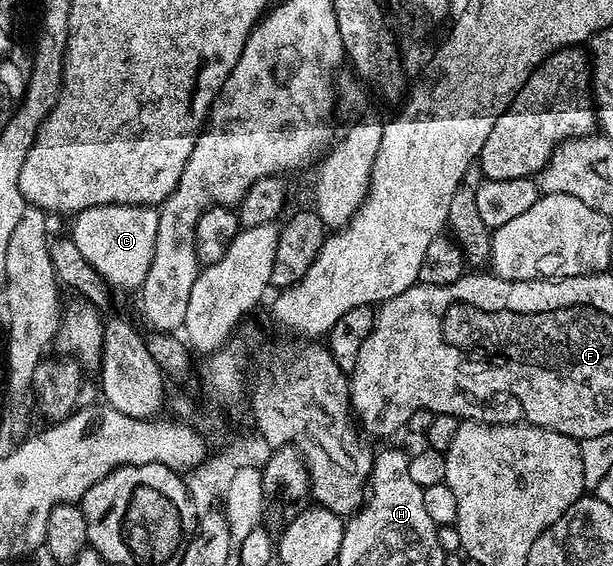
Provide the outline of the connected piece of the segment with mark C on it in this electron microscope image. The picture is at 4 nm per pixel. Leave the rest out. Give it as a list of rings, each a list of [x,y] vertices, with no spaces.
[[[142,205],[91,206],[73,216],[70,238],[85,257],[89,268],[110,285],[124,289],[138,289],[150,271],[158,233],[159,210]]]

